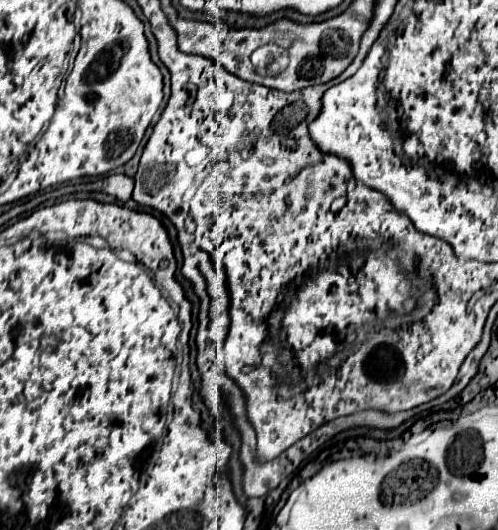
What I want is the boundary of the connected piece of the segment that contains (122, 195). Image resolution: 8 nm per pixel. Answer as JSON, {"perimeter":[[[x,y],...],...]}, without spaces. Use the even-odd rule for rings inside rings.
{"perimeter":[[[109,175],[107,177],[107,185],[103,187],[103,191],[107,195],[117,197],[119,201],[129,201],[131,193],[133,193],[133,179],[127,175]]]}

